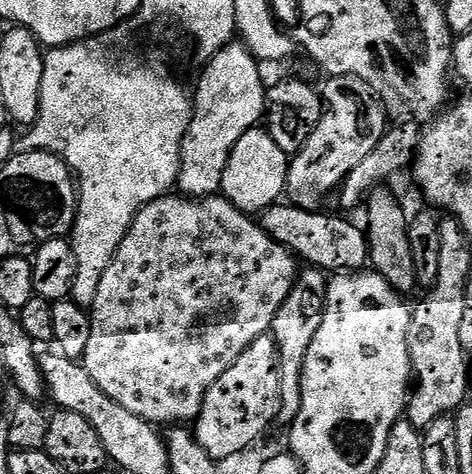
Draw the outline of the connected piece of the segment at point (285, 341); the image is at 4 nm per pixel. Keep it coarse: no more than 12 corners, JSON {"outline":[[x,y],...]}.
{"outline":[[305,267],[270,334],[280,350],[279,423],[302,402],[300,376],[324,321],[329,277]]}

